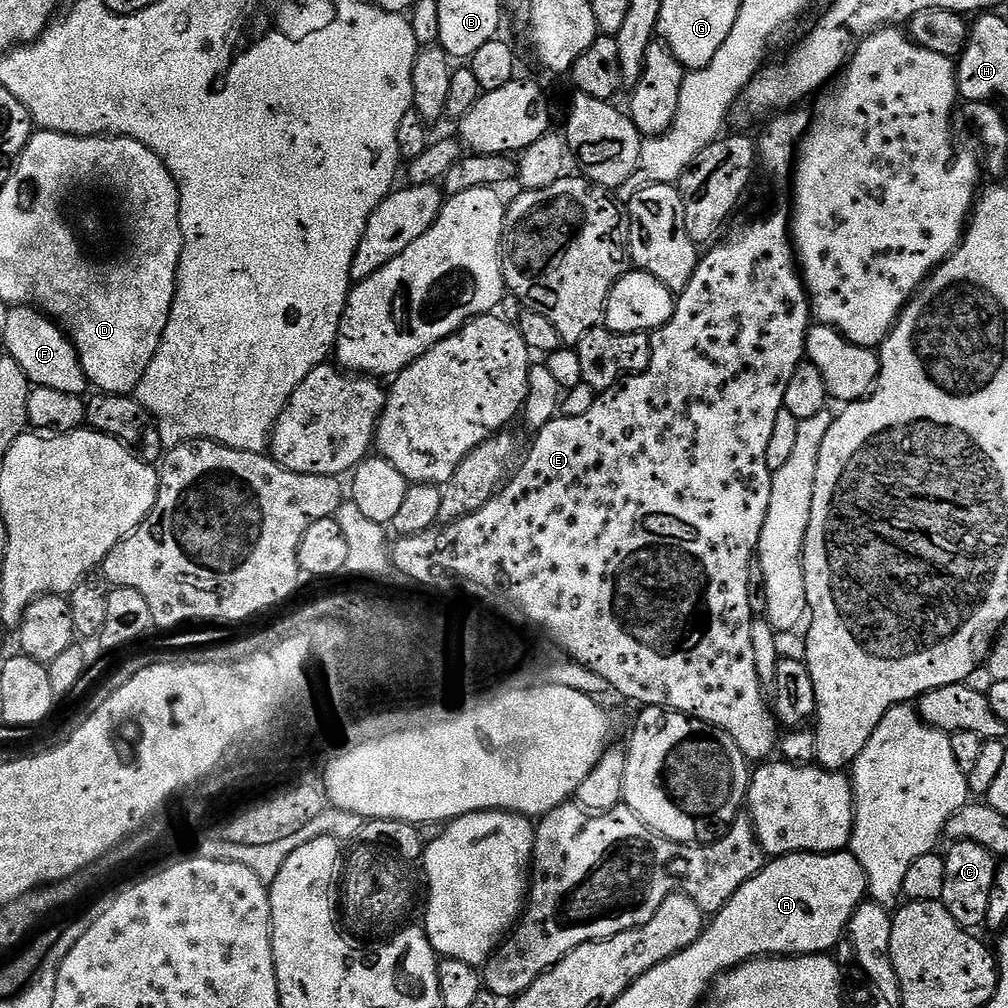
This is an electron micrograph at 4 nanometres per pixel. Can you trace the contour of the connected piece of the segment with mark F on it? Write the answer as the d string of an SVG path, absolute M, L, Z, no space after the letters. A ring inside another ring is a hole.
M16 306L4 320L4 344L7 355L22 366L26 378L37 388L62 390L66 394L83 397L90 385L80 365L76 347L64 335L63 328L55 320L49 320L43 312L31 306Z

